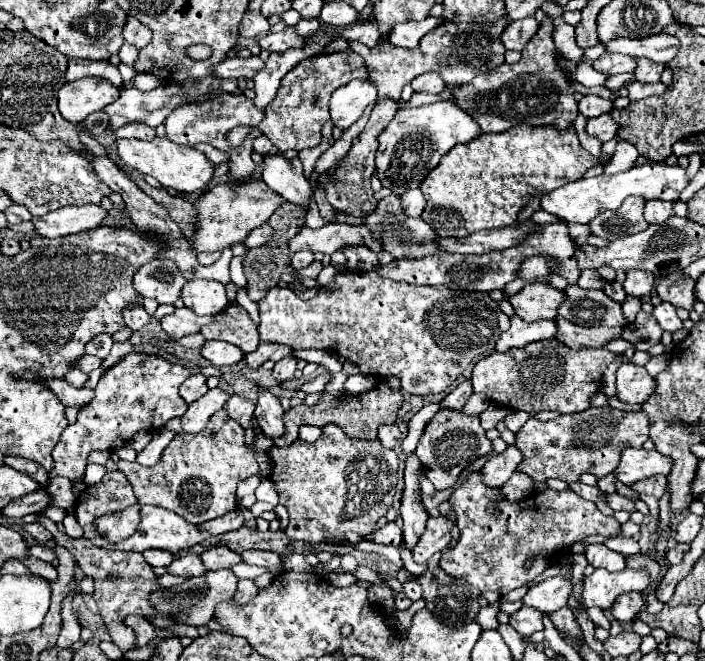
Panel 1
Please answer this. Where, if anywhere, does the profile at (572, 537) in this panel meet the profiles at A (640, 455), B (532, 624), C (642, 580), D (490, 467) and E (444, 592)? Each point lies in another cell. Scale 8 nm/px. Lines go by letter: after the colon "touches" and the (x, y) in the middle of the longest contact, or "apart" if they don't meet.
A: apart
B: apart
C: apart
D: touches (488, 484)
E: touches (455, 576)

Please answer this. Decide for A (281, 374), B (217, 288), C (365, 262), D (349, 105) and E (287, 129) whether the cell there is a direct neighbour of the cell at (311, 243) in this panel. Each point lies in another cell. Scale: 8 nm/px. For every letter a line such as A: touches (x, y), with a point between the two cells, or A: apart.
A: apart
B: apart
C: touches (364, 244)
D: apart
E: apart

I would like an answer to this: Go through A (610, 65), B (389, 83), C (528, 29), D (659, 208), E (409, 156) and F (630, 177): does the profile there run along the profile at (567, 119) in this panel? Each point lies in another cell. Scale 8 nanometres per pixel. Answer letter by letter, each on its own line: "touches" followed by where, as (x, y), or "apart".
A: apart
B: touches (477, 74)
C: touches (530, 37)
D: apart
E: touches (468, 113)
F: apart

